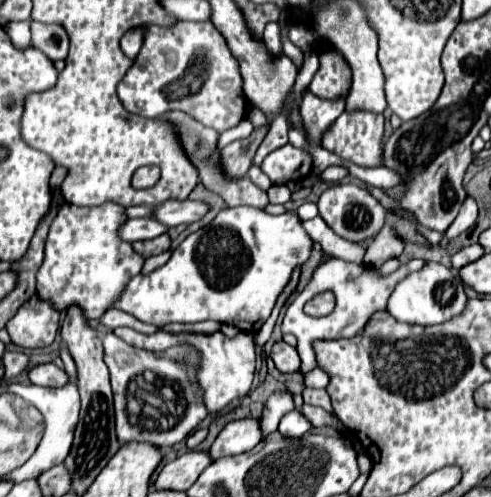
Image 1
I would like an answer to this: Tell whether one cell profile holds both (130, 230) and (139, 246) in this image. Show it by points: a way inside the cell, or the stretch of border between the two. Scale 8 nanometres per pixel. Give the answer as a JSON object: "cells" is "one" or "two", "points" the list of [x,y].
{"cells":"two","points":[[132,244],[135,243],[135,241],[154,239],[155,237],[158,237],[159,235],[162,235],[163,233],[170,231]]}

